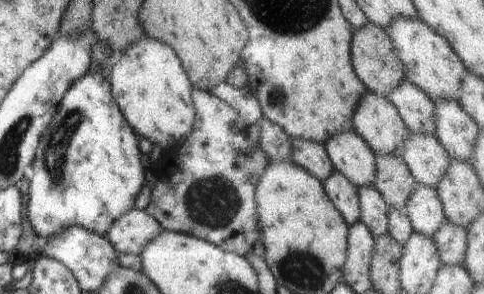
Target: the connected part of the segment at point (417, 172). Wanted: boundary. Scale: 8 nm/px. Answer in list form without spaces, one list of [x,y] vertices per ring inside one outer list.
[[[412,132],[404,142],[401,158],[408,166],[417,186],[431,188],[437,188],[451,161],[435,135]]]

